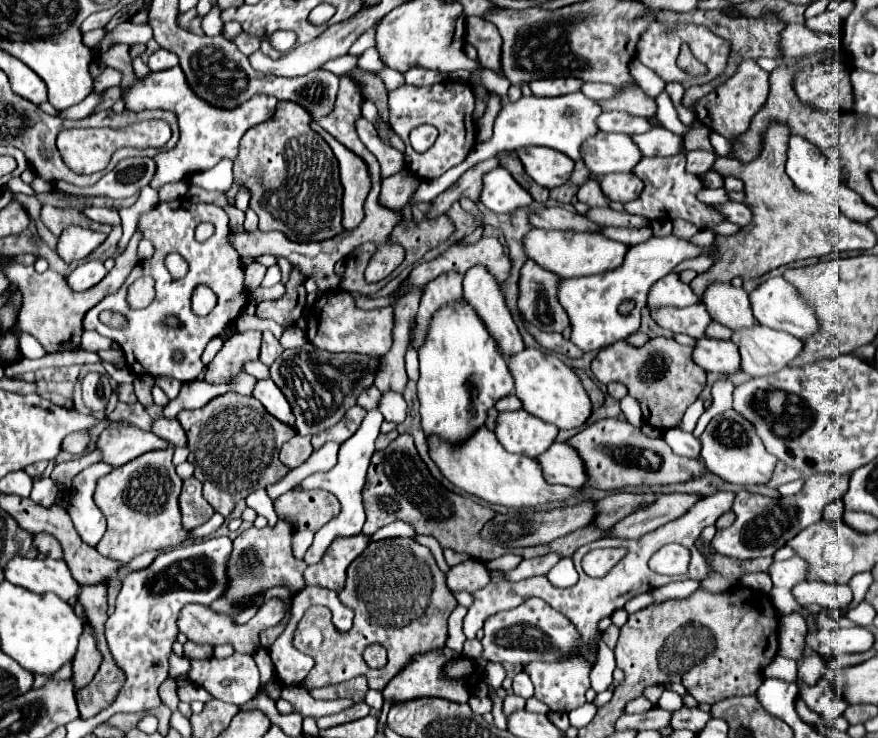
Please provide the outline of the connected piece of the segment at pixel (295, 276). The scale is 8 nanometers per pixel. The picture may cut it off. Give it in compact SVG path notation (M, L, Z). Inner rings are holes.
M293 266L292 272L285 284L285 296L278 300L263 301L257 304L257 316L259 318L271 318L277 324L295 324L302 316L306 306L305 278L301 276L299 269Z

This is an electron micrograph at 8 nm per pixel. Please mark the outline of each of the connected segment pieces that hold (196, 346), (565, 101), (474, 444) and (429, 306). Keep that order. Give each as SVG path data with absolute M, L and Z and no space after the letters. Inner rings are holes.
M189 198L161 202L155 208L151 208L149 212L143 212L139 216L137 230L141 232L141 236L145 240L153 242L153 248L155 248L153 256L147 258L145 262L139 262L131 270L131 274L127 276L127 280L123 282L119 292L107 294L97 306L93 306L85 314L83 330L95 330L101 336L117 342L125 354L127 368L137 376L143 376L143 374L153 376L153 378L169 376L169 378L177 378L179 382L193 382L203 370L201 352L203 352L205 344L211 338L215 338L217 334L221 334L227 326L231 326L231 322L235 322L235 318L243 312L243 306L249 300L249 292L245 290L245 270L241 266L241 258L233 250L233 246L229 246L229 242L227 242L227 236L229 236L227 224L229 224L229 218L223 208L213 206L213 204L195 204L193 206L189 202ZM199 222L213 222L213 226L215 226L213 236L207 238L205 242L195 240L195 228ZM171 252L181 254L185 258L185 262L189 264L189 272L181 280L173 280L169 276L167 266L165 266L165 256ZM145 274L153 276L153 280L157 284L157 296L147 308L131 310L125 302L125 292L133 280L137 280L139 276L145 276ZM201 284L209 286L217 294L217 306L203 318L195 316L191 312L193 290ZM103 310L123 314L127 318L125 328L113 330L107 324L101 324L99 314ZM165 316L177 316L181 320L181 326L179 328L165 328L163 326ZM175 350L181 350L185 354L185 358L181 362L173 360Z
M481 68L479 74L473 74L471 80L483 80L483 84L497 92L501 96L501 112L495 118L495 126L493 126L493 138L489 142L485 142L483 146L475 146L469 156L455 168L447 170L443 176L435 178L435 180L423 180L421 186L417 188L413 202L431 202L437 194L445 192L449 186L453 186L453 182L457 182L457 178L469 170L471 166L475 166L481 160L487 160L491 156L495 156L501 150L515 150L517 146L547 146L553 150L559 150L563 154L567 154L571 160L581 160L579 156L579 148L581 142L585 142L585 138L593 136L597 132L597 124L595 118L597 114L601 114L601 108L595 100L585 98L581 92L575 94L565 94L565 96L557 96L557 98L539 98L539 96L521 96L517 102L511 102L507 98L507 78L499 76L499 74L489 74L485 68Z
M485 426L477 428L461 444L451 444L447 440L441 440L439 436L429 436L427 444L429 444L431 460L437 464L437 468L449 482L453 482L457 488L489 504L525 508L525 506L539 506L547 502L565 502L573 492L579 492L567 486L549 486L545 478L541 478L541 466L537 466L535 460L507 452L497 442L495 434Z
M445 272L425 284L417 312L415 348L419 348L421 340L425 338L425 326L429 326L429 318L433 310L437 310L437 306L443 306L445 302L457 302L457 298L463 298L461 278L463 276L459 272Z

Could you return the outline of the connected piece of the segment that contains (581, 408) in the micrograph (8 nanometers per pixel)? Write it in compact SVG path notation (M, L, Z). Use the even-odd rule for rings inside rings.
M525 348L513 354L507 360L507 364L515 382L515 396L521 400L523 408L529 414L545 422L551 422L561 430L581 428L585 420L591 416L591 402L585 388L581 386L581 380L557 356L547 354L539 348Z

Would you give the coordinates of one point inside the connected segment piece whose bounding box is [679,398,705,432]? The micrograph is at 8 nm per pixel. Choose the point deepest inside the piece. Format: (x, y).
(689, 421)

